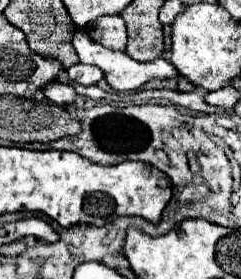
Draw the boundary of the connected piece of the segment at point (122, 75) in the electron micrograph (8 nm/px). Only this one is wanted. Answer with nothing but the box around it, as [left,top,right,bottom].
[72,31,176,91]

